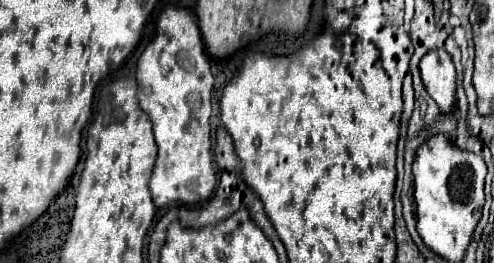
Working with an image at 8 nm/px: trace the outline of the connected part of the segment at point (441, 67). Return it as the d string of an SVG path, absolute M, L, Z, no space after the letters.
M430 51L420 61L420 75L428 95L436 101L444 115L450 115L456 105L456 71L446 51Z

